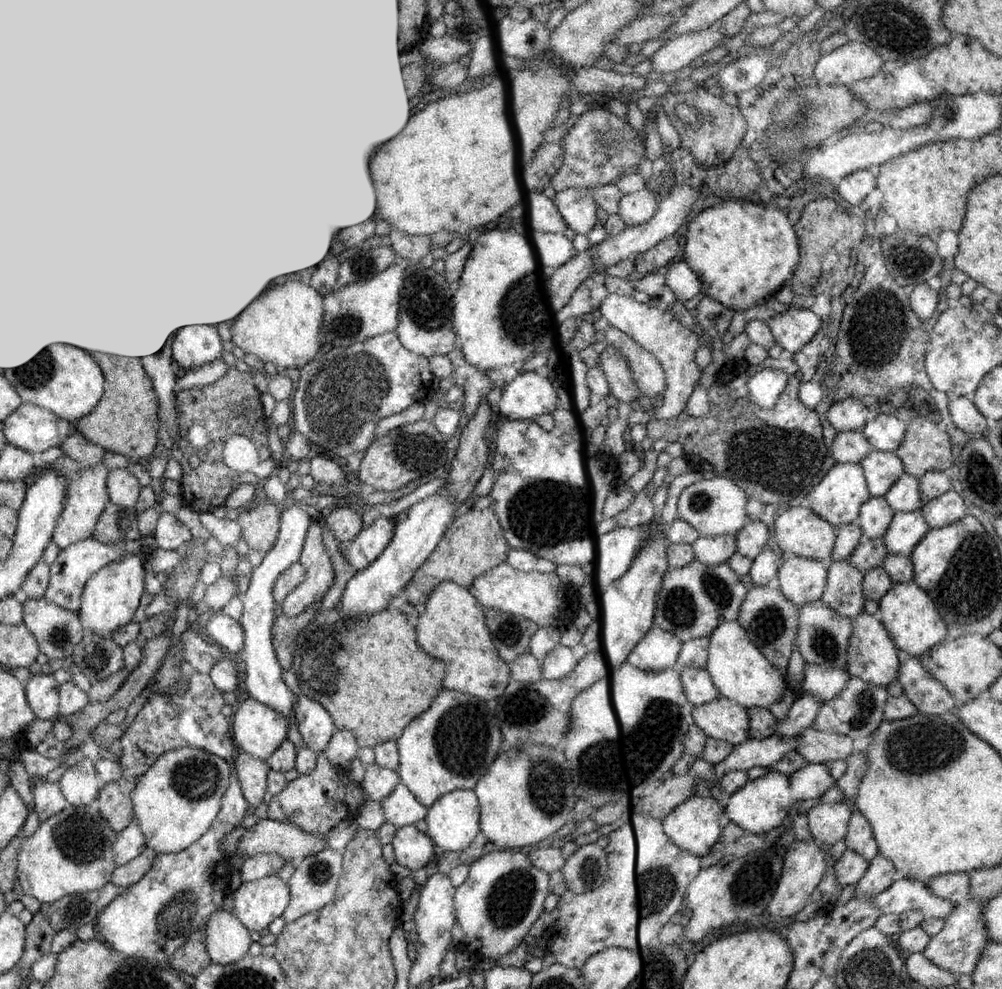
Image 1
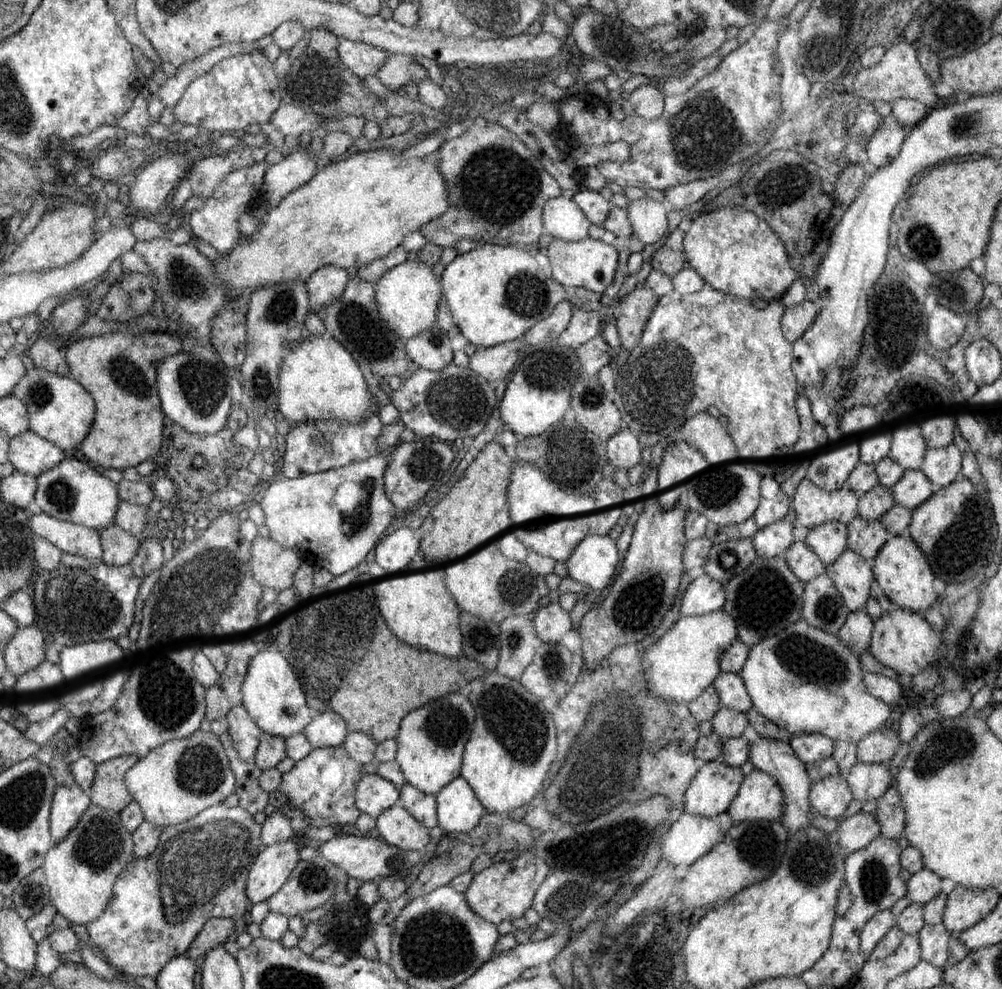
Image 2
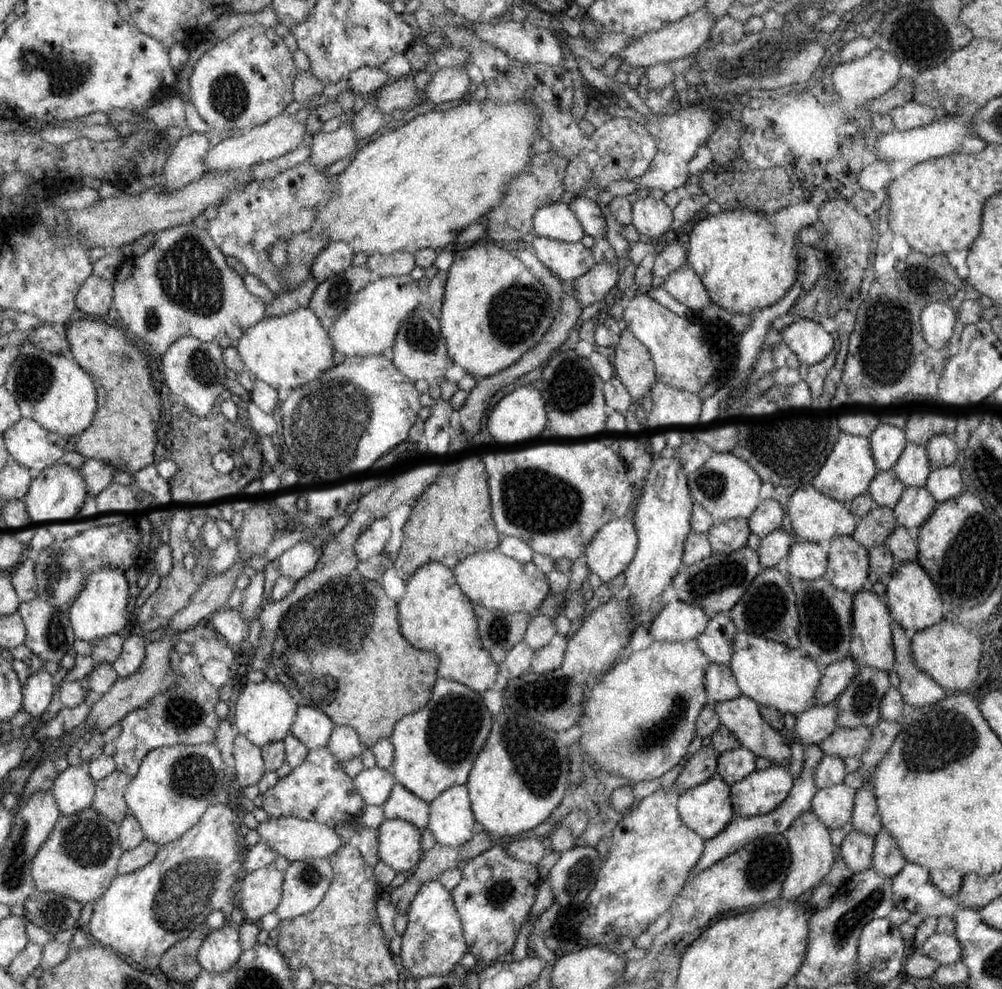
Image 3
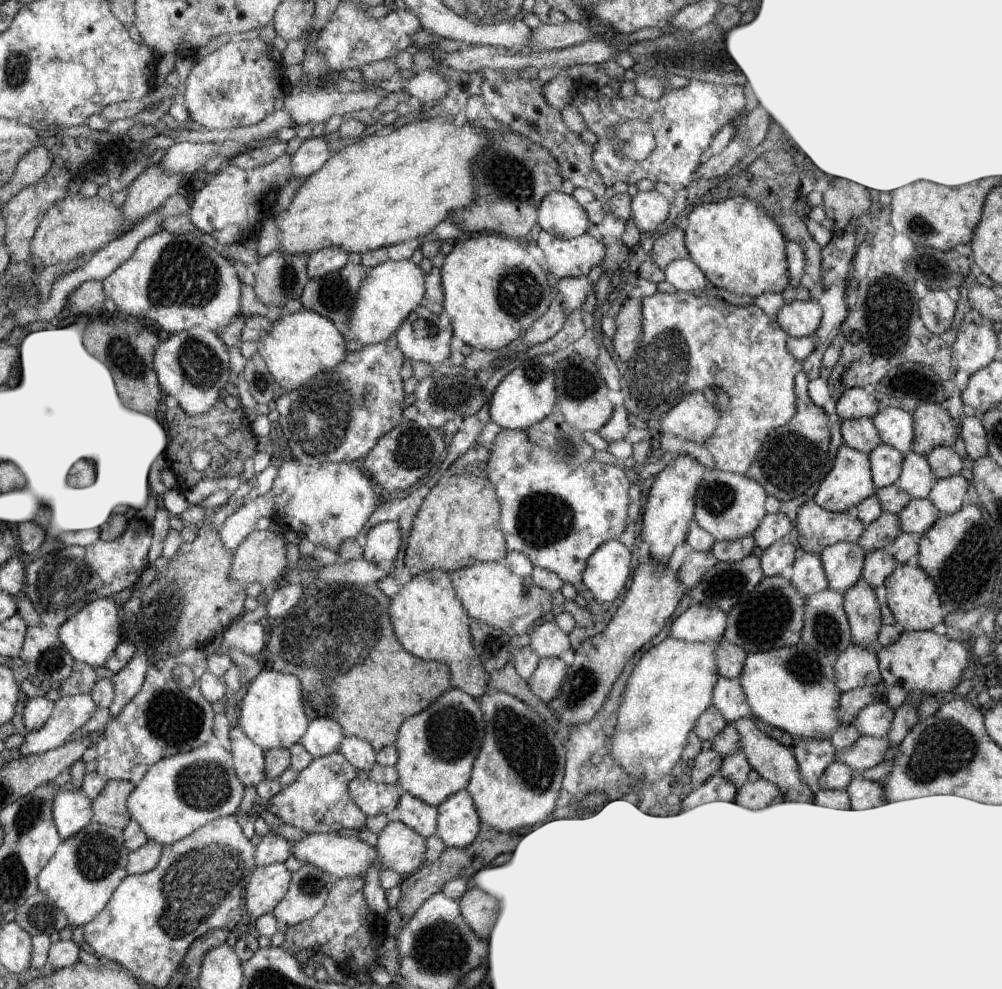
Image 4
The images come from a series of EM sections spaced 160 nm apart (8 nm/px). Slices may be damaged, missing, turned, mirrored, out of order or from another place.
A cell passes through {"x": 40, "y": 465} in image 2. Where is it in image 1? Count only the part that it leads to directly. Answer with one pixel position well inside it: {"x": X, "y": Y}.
{"x": 32, "y": 429}

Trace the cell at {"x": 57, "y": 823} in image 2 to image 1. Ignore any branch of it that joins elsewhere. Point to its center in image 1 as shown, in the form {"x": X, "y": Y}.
{"x": 80, "y": 785}

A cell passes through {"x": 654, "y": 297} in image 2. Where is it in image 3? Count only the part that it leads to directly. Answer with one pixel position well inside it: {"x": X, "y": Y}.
{"x": 632, "y": 363}

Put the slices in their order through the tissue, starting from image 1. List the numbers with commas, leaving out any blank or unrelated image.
1, 3, 4, 2

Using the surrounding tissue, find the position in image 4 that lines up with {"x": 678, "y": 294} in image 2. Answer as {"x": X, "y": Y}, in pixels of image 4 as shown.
{"x": 676, "y": 288}

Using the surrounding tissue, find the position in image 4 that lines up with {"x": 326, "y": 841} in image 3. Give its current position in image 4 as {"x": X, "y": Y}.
{"x": 326, "y": 845}

